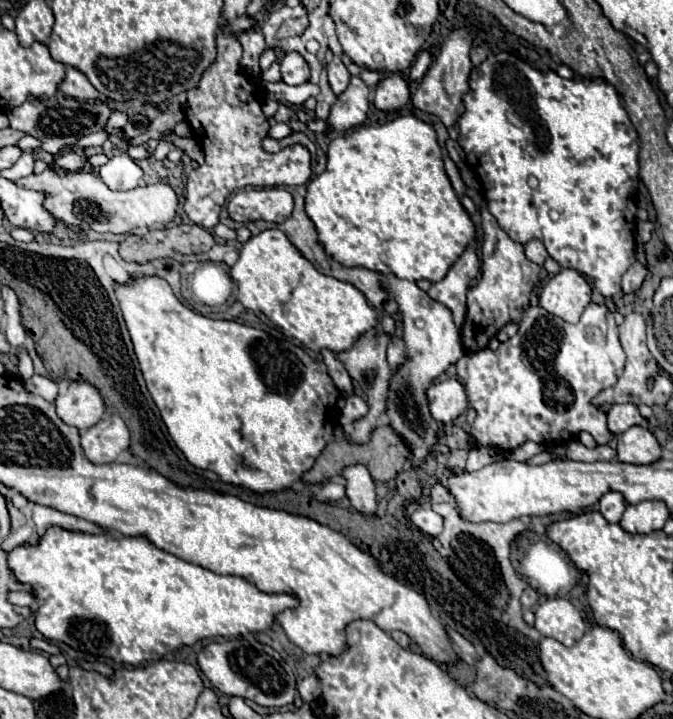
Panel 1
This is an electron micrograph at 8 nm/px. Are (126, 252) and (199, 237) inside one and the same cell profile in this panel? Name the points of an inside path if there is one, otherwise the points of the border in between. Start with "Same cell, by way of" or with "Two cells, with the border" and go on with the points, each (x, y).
Same cell, by way of (151, 247)

